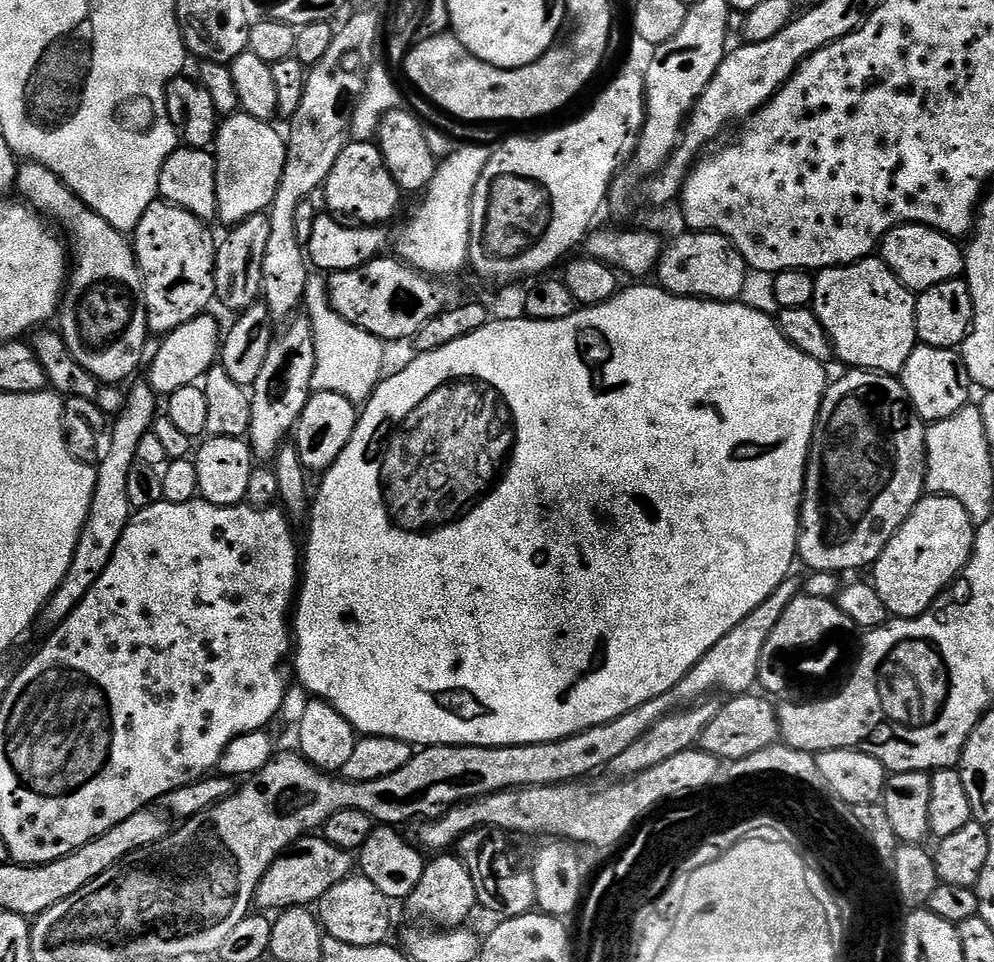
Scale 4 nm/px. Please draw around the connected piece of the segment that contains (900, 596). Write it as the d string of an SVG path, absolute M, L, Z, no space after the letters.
M931 494L921 498L871 569L871 583L886 602L886 610L901 620L913 620L929 611L968 564L975 541L976 528L962 502Z

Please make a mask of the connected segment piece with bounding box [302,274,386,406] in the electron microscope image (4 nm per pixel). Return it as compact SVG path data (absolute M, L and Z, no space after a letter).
M309 275L302 308L307 318L310 319L313 330L313 392L342 394L342 398L351 400L353 404L363 405L370 399L372 391L380 385L380 381L385 375L385 341L350 322L346 322L346 318L342 318L342 314L338 314L334 310L334 306L330 306L328 283L323 275Z

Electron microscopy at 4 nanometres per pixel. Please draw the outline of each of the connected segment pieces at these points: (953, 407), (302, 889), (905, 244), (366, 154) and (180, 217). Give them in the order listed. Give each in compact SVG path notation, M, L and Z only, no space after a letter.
M917 343L916 349L906 358L906 366L898 373L903 384L908 403L916 415L925 422L945 420L970 403L974 385L968 378L963 355L955 348L935 348L929 344Z
M309 834L300 837L284 855L266 870L256 891L255 903L264 908L303 908L315 905L338 882L347 880L354 872L353 853L343 852L338 846L324 840L323 835Z
M900 224L891 228L880 241L879 259L884 261L898 282L907 286L913 294L930 290L942 282L958 280L964 274L964 248L953 237L942 234L924 224Z
M350 142L346 145L342 154L338 154L338 162L334 162L334 170L330 170L323 190L329 213L364 226L383 225L383 220L395 214L402 199L400 188L386 170L384 155L372 142Z
M167 202L151 204L142 214L134 233L136 264L144 279L144 308L148 312L149 333L167 334L194 318L205 315L216 300L216 245L208 233L209 225L194 214Z

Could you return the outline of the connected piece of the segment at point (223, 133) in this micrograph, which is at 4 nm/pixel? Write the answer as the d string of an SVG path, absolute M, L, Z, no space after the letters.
M243 110L227 117L219 125L214 143L219 223L235 226L246 218L267 213L271 208L288 157L285 137L276 126L275 123L247 116Z

